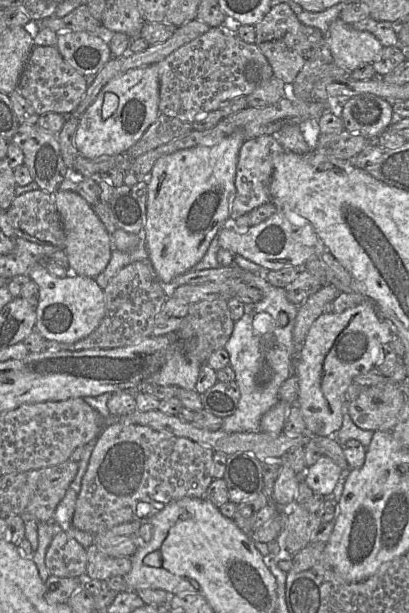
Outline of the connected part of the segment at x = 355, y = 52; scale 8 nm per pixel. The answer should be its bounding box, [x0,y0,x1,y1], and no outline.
[328,18,383,70]

